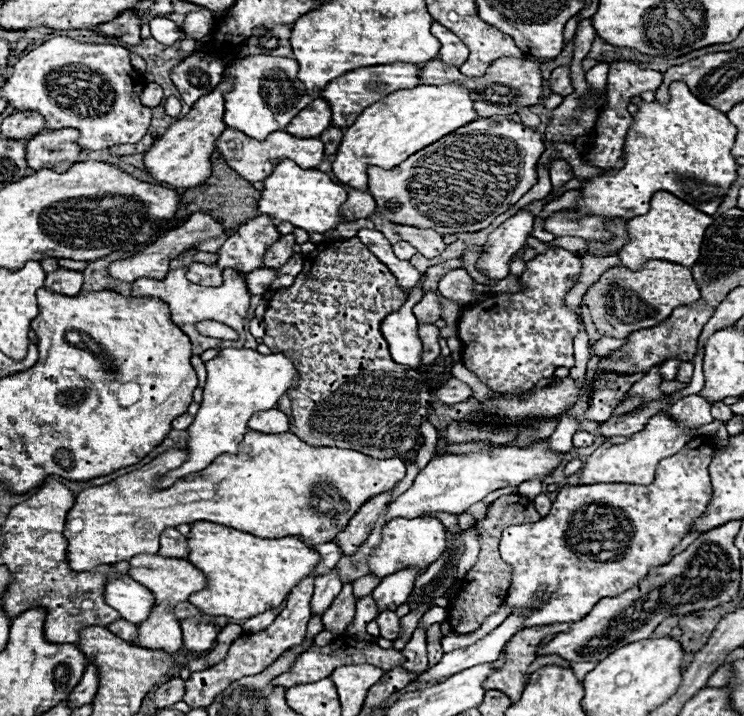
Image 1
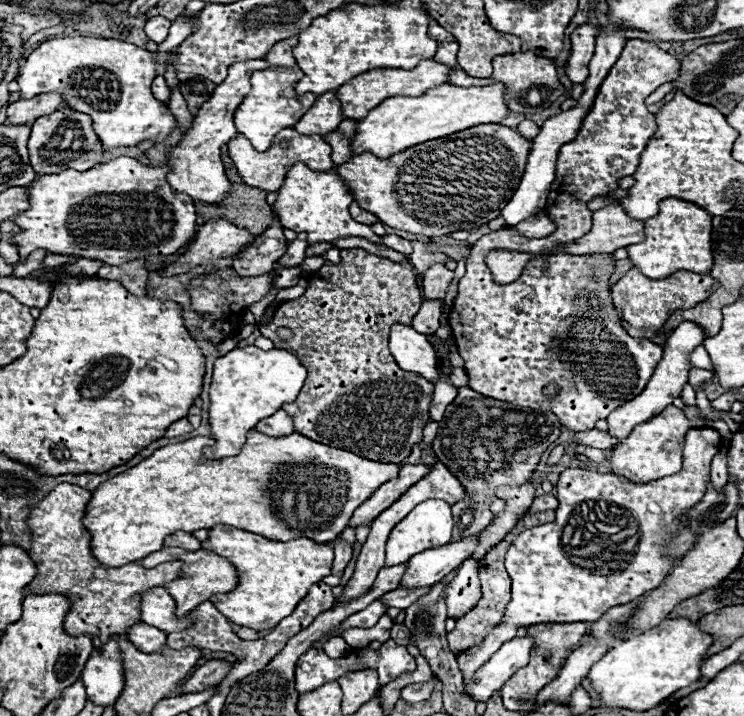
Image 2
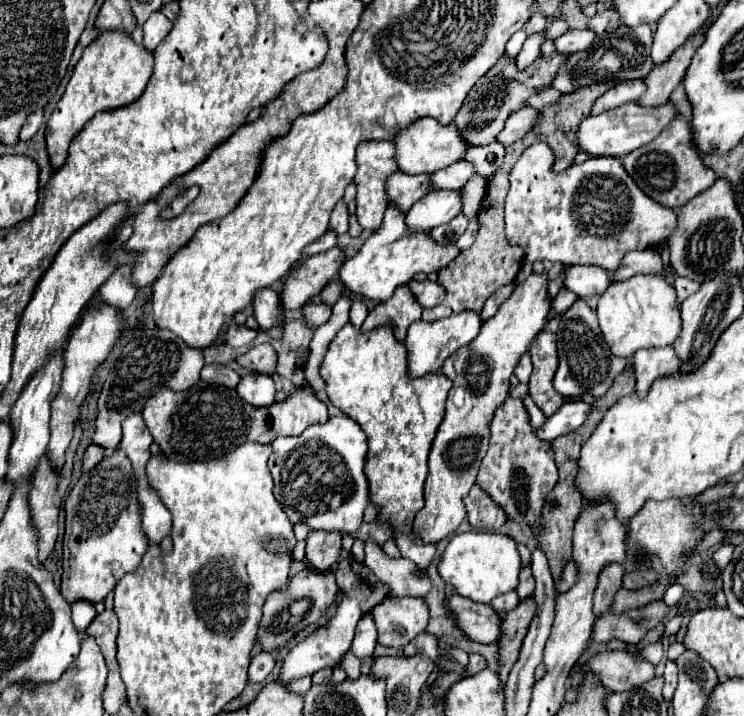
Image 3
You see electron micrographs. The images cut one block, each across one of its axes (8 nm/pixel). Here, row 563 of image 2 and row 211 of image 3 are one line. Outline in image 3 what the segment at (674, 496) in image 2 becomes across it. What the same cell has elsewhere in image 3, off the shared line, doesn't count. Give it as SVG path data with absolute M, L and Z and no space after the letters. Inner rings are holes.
M540 142L526 148L522 158L510 172L510 192L506 196L506 238L508 244L520 246L524 250L526 262L532 264L534 260L550 260L560 262L564 266L592 264L602 266L608 272L614 272L620 266L624 254L634 250L656 248L676 232L678 226L676 212L648 198L636 186L636 182L628 178L628 172L624 170L620 158L614 156L590 158L582 164L572 164L560 174L552 172L552 162L554 162L552 148Z

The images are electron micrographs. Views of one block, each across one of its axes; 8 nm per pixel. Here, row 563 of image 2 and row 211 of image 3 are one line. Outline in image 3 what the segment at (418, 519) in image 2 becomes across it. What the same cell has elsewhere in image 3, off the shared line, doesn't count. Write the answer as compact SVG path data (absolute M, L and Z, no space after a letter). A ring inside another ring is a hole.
M390 204L384 214L384 222L380 230L372 232L372 236L364 242L356 256L348 258L340 268L340 280L352 294L360 294L368 300L384 302L388 300L400 284L408 284L414 274L424 272L438 272L440 268L448 266L458 256L456 246L442 246L438 244L430 232L412 230L406 224L406 212L400 210L398 204Z

